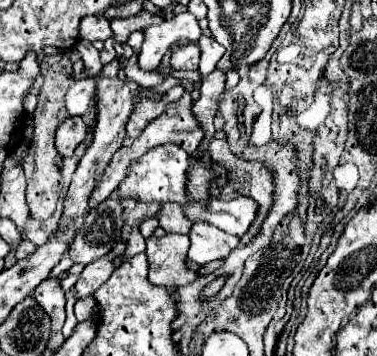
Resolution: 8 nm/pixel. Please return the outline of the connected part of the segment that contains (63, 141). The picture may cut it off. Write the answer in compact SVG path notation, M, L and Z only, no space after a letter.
M67 117L59 129L57 129L57 137L55 137L55 145L61 157L73 157L77 145L81 141L85 141L87 137L87 125L83 121L83 117Z

